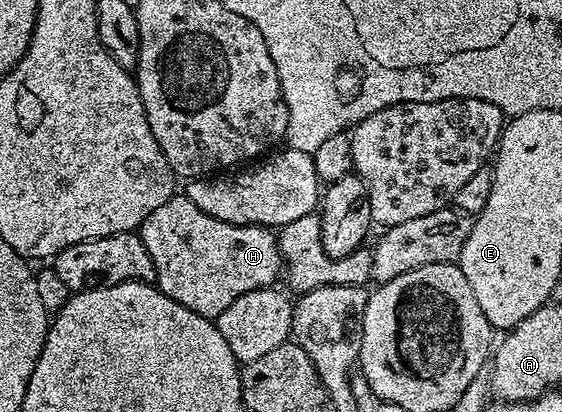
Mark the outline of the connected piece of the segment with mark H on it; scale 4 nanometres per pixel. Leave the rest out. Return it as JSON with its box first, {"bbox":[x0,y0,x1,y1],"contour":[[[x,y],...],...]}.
{"bbox":[140,195,283,319],"contour":[[[184,195],[172,196],[168,199],[168,203],[164,203],[161,207],[156,207],[156,211],[152,211],[152,215],[148,215],[148,219],[144,219],[144,223],[140,227],[140,236],[144,247],[148,247],[148,255],[152,255],[152,263],[156,271],[157,289],[164,295],[168,295],[168,299],[176,299],[176,303],[188,307],[188,311],[196,311],[196,315],[200,315],[201,317],[216,319],[222,311],[225,311],[232,305],[234,300],[244,295],[245,292],[273,286],[275,284],[274,280],[276,280],[277,277],[279,280],[280,274],[283,272],[282,256],[278,250],[278,238],[267,226],[224,223],[220,219],[216,219],[212,215],[200,211],[200,207],[196,207],[196,203],[192,203],[192,199],[188,199]]]}

